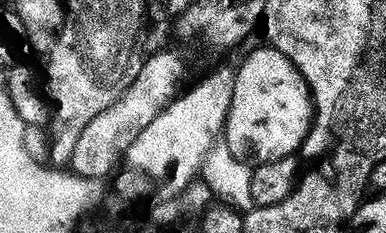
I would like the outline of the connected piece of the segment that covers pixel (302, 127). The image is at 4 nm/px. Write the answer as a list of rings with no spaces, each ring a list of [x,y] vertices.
[[[263,46],[244,60],[236,72],[234,98],[222,133],[232,153],[240,158],[283,158],[299,153],[312,129],[312,91],[290,58],[277,48]]]

